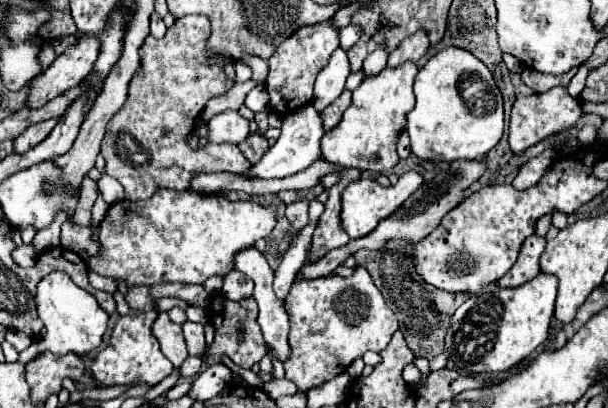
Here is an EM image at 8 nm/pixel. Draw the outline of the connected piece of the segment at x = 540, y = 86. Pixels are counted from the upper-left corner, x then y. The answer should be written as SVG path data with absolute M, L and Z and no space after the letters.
M524 68L522 80L524 80L524 84L530 86L534 92L546 92L546 90L550 90L550 88L554 88L554 86L560 86L560 84L562 84L562 86L568 86L568 82L572 80L574 74L576 74L576 72L568 70L568 72L560 74L560 76L552 76L552 74L536 72L536 70L532 70L532 68Z

